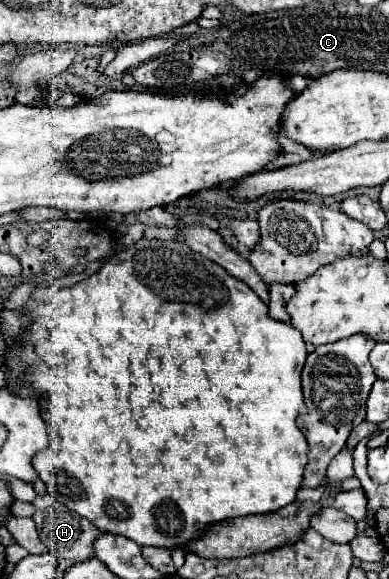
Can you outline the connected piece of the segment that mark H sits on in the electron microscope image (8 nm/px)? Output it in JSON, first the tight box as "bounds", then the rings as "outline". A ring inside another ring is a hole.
{"bounds":[33,503,103,563],"outline":[[[53,503],[49,509],[37,509],[33,521],[41,541],[51,553],[59,553],[73,563],[95,557],[93,543],[103,531],[65,505]]]}

